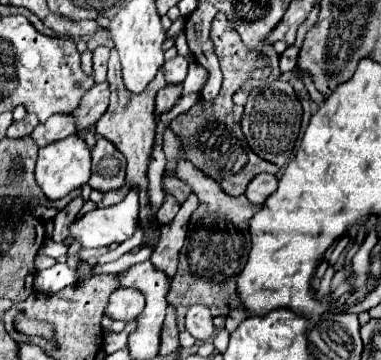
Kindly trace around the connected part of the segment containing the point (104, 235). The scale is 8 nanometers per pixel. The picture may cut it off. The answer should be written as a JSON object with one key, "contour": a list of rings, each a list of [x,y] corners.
{"contour":[[[132,190],[126,198],[108,208],[96,208],[70,226],[70,236],[84,248],[102,248],[122,244],[132,238],[138,224],[138,194]]]}

